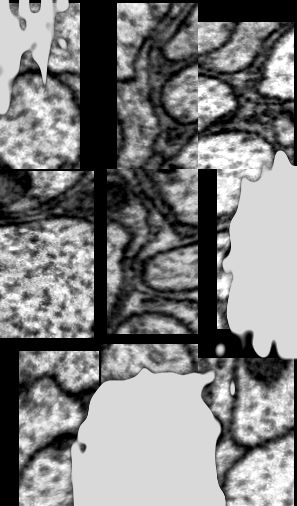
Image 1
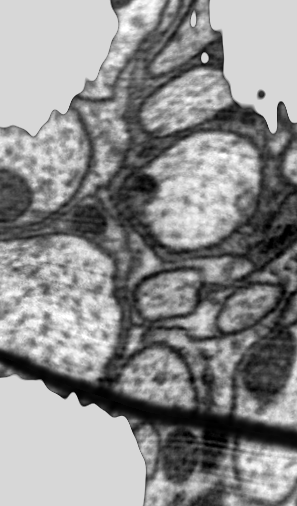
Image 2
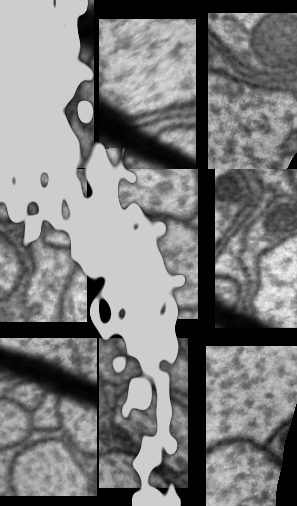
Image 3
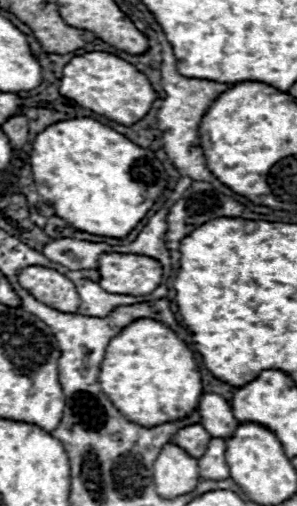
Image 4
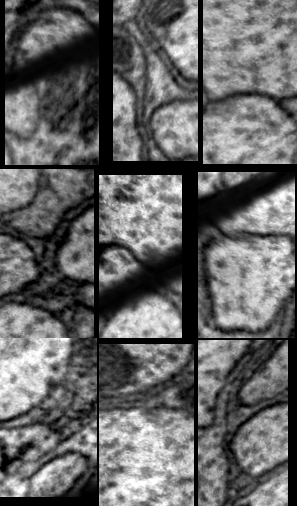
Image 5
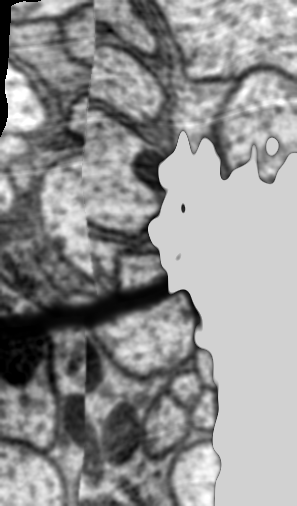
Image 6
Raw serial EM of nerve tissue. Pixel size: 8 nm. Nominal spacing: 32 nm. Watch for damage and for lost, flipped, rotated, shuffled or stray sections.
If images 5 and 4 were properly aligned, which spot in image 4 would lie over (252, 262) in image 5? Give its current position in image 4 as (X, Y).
(29, 455)

